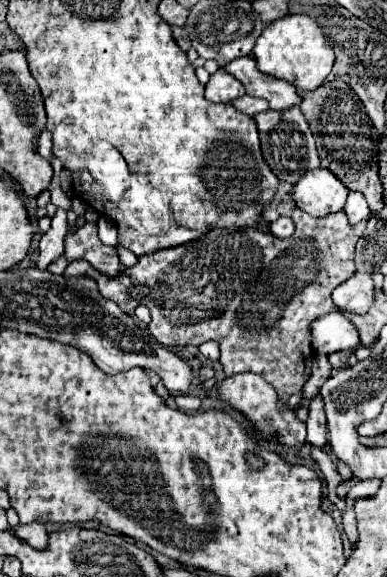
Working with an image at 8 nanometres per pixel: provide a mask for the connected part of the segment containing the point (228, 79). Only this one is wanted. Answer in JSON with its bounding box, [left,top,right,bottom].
[206,69,244,103]

